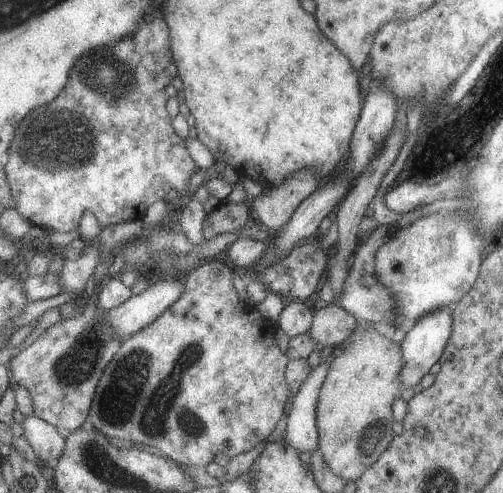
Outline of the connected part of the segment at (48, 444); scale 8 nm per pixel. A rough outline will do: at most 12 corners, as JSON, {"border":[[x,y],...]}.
{"border":[[37,415],[21,423],[38,461],[56,466],[66,434]]}

